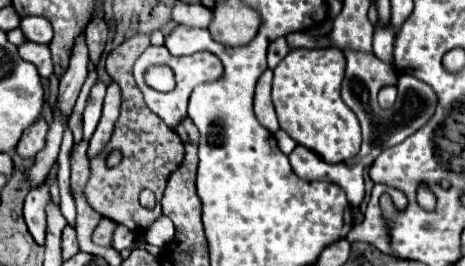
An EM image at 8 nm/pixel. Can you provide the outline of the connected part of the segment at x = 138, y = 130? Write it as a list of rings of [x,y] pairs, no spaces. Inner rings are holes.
[[[137,34],[125,40],[107,56],[107,72],[121,86],[121,114],[115,122],[115,130],[109,144],[105,144],[105,148],[95,158],[91,158],[91,174],[83,190],[87,204],[95,212],[99,212],[103,218],[109,218],[117,224],[131,228],[131,232],[137,234],[141,234],[147,226],[151,226],[157,216],[161,216],[159,200],[163,196],[165,184],[169,176],[179,168],[185,154],[181,138],[175,134],[173,128],[169,128],[157,114],[153,114],[147,108],[139,88],[133,84],[131,68],[147,46],[149,46],[149,36]],[[113,148],[119,148],[123,152],[123,160],[119,166],[107,168],[105,158]],[[145,188],[149,188],[157,196],[157,204],[153,210],[147,210],[139,204],[139,192]]]

